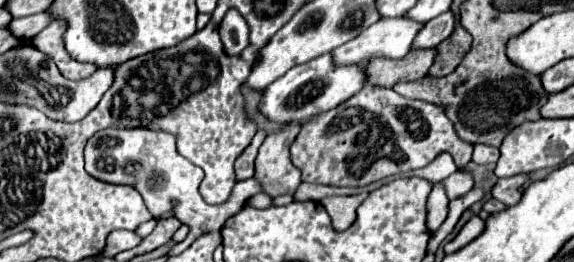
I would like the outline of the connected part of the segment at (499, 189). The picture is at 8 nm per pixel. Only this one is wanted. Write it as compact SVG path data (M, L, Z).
M520 174L520 176L512 176L512 178L500 178L496 182L496 186L492 188L492 198L504 202L506 206L514 206L516 202L520 201L522 196L521 189L526 182L526 174Z

